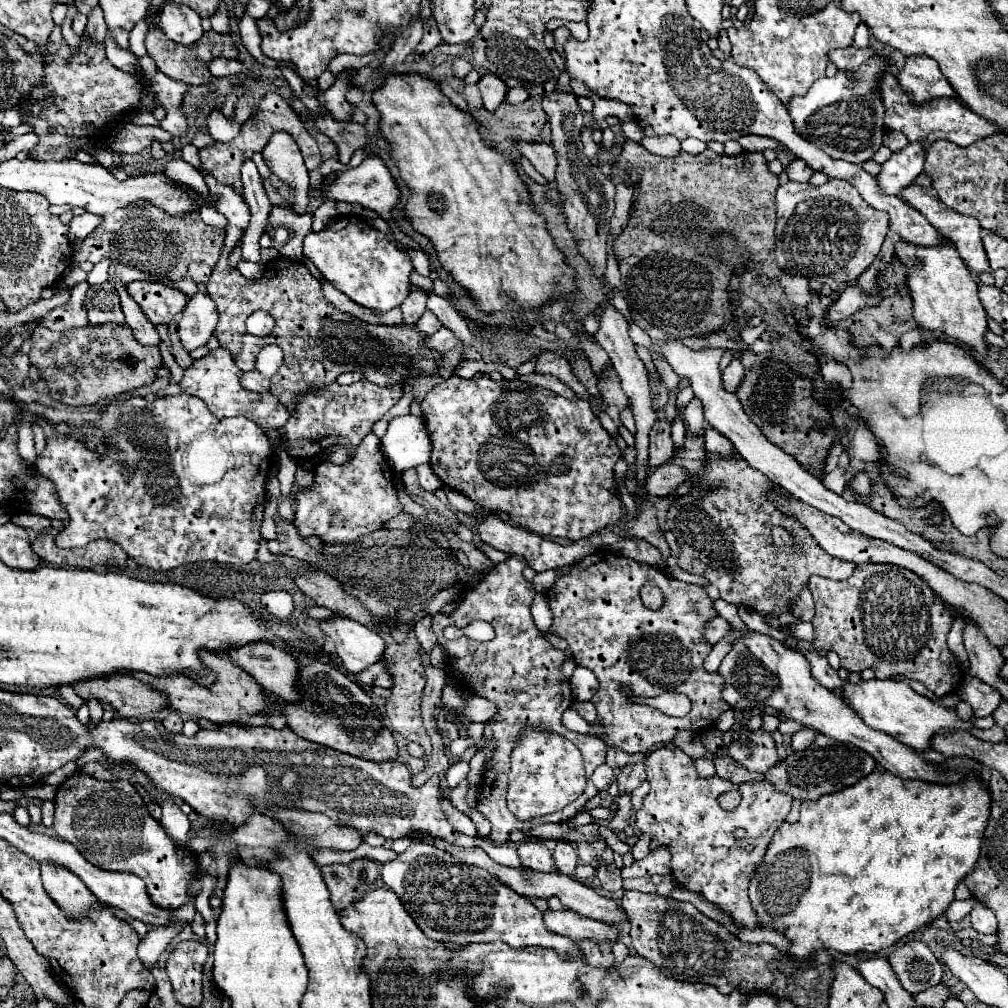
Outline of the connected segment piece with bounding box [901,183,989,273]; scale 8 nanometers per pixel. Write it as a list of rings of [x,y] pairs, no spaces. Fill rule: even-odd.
[[[911,183],[909,187],[905,187],[905,189],[901,191],[901,197],[903,197],[911,207],[915,207],[919,213],[923,213],[925,219],[927,219],[941,235],[949,237],[949,239],[955,243],[961,259],[965,261],[965,265],[967,265],[969,269],[973,269],[973,271],[977,271],[977,273],[989,271],[989,261],[987,261],[987,255],[985,255],[985,249],[983,249],[983,243],[981,243],[981,233],[983,233],[983,231],[981,231],[981,225],[977,223],[977,219],[965,217],[965,215],[955,213],[953,209],[945,207],[945,203],[941,203],[941,199],[939,199],[937,191],[933,191],[933,187],[919,187],[919,185]]]

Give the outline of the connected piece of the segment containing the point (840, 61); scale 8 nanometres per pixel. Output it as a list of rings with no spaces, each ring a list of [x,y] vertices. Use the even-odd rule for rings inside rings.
[[[845,47],[845,49],[833,49],[827,53],[829,59],[841,69],[845,71],[851,79],[855,77],[855,71],[861,63],[865,63],[867,59],[871,59],[875,55],[873,49],[855,49],[855,47]]]

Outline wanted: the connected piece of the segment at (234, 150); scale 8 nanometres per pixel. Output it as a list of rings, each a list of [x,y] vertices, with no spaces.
[[[267,93],[263,99],[261,99],[261,105],[259,105],[259,113],[255,119],[249,119],[243,127],[241,127],[241,133],[231,141],[231,143],[215,143],[213,147],[205,147],[199,149],[199,156],[201,159],[201,165],[203,167],[203,173],[213,173],[221,183],[231,183],[235,185],[235,189],[241,193],[241,163],[245,159],[249,159],[253,153],[257,151],[263,151],[263,147],[267,145],[269,137],[275,133],[275,131],[287,131],[299,145],[301,153],[303,153],[303,159],[305,159],[305,165],[309,171],[313,171],[315,167],[319,167],[321,163],[321,155],[319,155],[319,149],[317,149],[317,143],[315,139],[307,133],[307,129],[303,127],[303,123],[299,121],[297,113],[291,109],[291,105],[287,105],[287,101],[283,97],[279,97],[277,93]]]

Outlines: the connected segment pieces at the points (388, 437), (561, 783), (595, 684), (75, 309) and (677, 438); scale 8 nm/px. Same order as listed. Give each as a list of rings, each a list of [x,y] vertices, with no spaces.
[[[413,415],[395,417],[381,439],[383,453],[397,473],[429,463],[431,443],[423,419]]]
[[[525,731],[511,755],[507,807],[523,821],[555,813],[577,799],[587,787],[583,759],[577,747],[561,735],[541,735],[541,731]]]
[[[575,667],[571,675],[571,689],[577,701],[591,701],[591,697],[599,689],[599,681],[591,669]]]
[[[87,283],[73,285],[69,301],[65,305],[53,309],[51,313],[47,313],[39,323],[45,325],[47,329],[53,329],[53,331],[67,331],[67,329],[75,329],[75,327],[85,327],[89,323],[85,307],[85,293],[88,289]]]
[[[677,415],[675,417],[675,423],[673,423],[673,443],[675,443],[675,451],[681,451],[683,447],[683,441],[685,441],[685,425],[683,425],[683,419]]]

